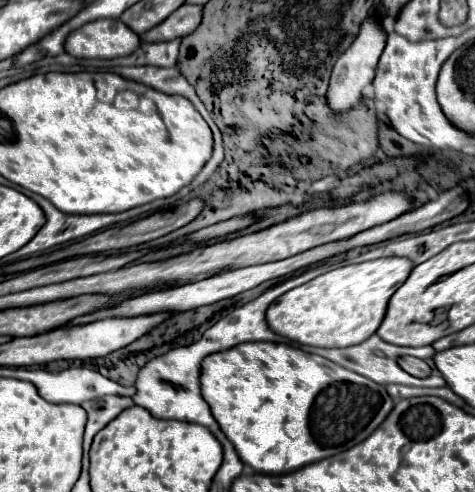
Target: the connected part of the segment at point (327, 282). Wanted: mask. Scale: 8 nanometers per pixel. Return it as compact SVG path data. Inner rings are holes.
M380 258L330 270L272 302L266 314L268 326L280 336L308 346L346 348L360 344L380 328L388 300L406 282L412 268L414 262L406 258Z

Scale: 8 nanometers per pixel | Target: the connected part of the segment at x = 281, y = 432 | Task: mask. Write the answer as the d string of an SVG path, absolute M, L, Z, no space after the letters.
M246 342L206 356L202 360L200 382L202 396L208 402L212 416L234 444L240 460L264 474L288 474L358 444L362 438L368 438L394 408L394 402L382 384L362 378L322 356L276 342Z

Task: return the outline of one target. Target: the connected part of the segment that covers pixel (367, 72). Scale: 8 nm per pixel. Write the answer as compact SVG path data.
M370 14L370 18L360 26L358 38L352 42L352 46L334 64L334 70L332 70L332 76L330 76L330 86L328 86L328 92L326 92L326 104L334 114L348 112L350 108L354 108L362 102L362 98L364 98L362 90L368 84L372 84L374 70L376 70L376 64L380 60L384 46L386 46L384 26L376 26L376 22L372 22L372 14Z

